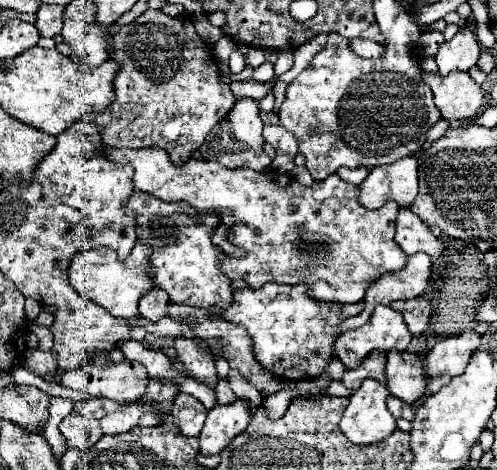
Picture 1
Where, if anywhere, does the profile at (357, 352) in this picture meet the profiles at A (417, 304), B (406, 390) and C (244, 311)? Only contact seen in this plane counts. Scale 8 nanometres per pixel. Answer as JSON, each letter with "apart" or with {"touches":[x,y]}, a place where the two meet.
{"A":{"touches":[403,318]},"B":{"touches":[397,350]},"C":{"touches":[334,345]}}

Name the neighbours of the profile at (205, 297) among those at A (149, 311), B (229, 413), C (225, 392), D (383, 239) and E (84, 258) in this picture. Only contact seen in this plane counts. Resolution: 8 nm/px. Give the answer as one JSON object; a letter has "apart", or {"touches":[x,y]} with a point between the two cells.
{"A":{"touches":[164,290]},"B":"apart","C":"apart","D":{"touches":[157,196]},"E":{"touches":[147,263]}}

